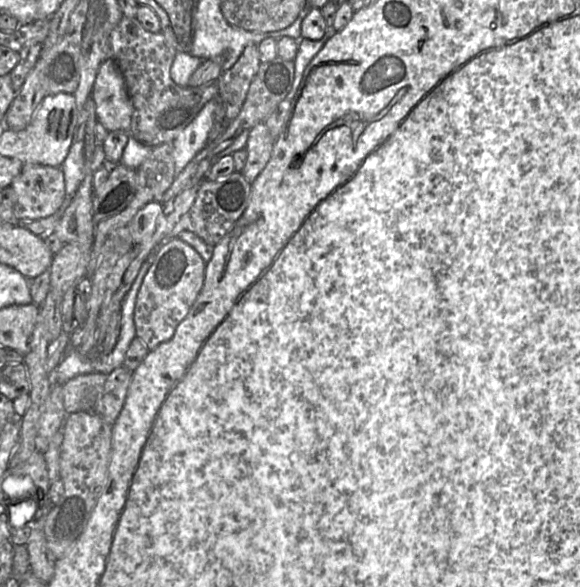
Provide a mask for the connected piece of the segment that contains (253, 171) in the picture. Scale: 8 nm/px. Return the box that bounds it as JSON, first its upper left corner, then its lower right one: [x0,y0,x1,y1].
[241,122,275,184]

